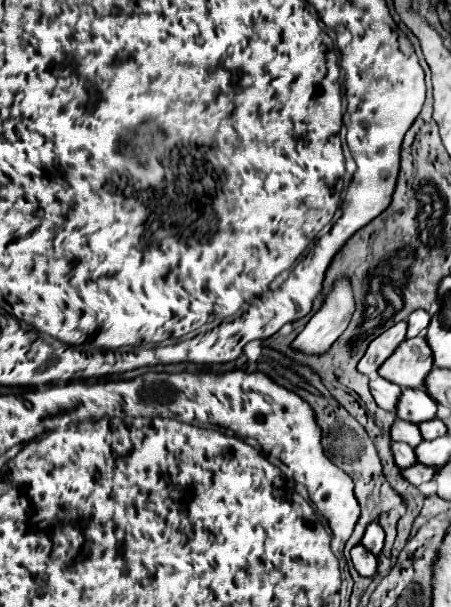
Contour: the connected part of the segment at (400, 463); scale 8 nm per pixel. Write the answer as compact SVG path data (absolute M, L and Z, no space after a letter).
M392 442L390 450L392 450L394 462L396 462L398 468L406 468L406 466L414 466L416 464L416 454L414 454L414 450L408 444Z

